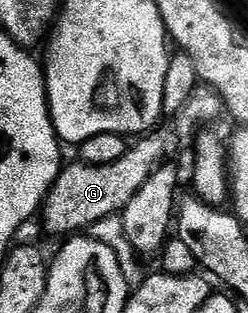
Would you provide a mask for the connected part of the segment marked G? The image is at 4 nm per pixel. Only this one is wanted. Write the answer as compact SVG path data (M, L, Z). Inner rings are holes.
M197 88L190 96L190 100L186 100L184 107L167 119L168 123L165 121L159 128L137 137L136 146L129 145L124 155L114 160L114 164L95 166L79 160L73 160L69 166L67 163L49 188L47 198L44 199L42 218L44 214L45 228L52 234L72 236L77 232L87 231L103 218L119 215L126 208L126 204L134 200L134 192L138 192L138 188L146 184L146 180L159 166L172 160L183 146L193 145L198 131L204 128L199 126L218 121L220 114L224 113L224 102L215 90Z

